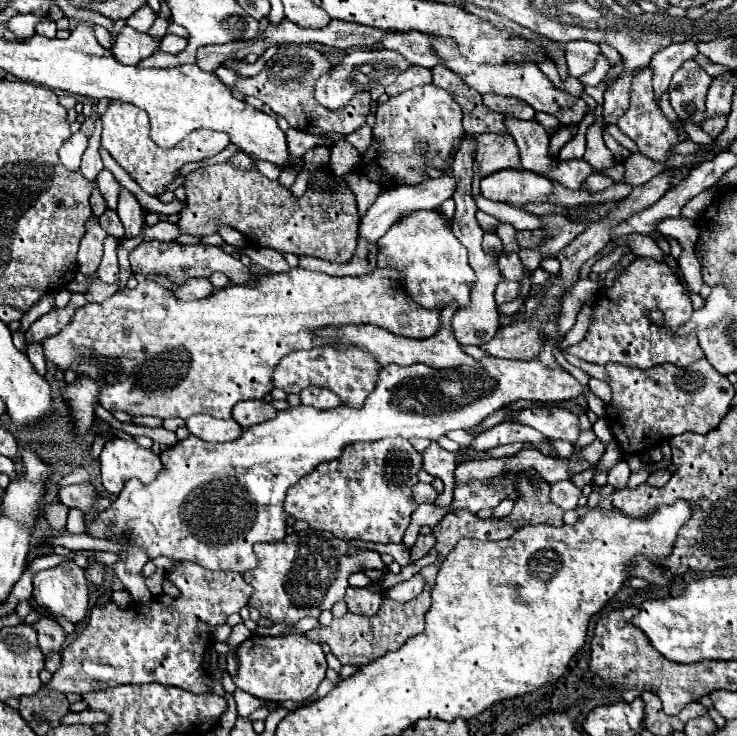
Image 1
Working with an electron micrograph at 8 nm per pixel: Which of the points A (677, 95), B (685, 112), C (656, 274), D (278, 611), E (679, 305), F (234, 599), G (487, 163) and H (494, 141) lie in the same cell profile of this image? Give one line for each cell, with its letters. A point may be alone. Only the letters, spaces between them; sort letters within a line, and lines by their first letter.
A B
C E
D
F
G H

